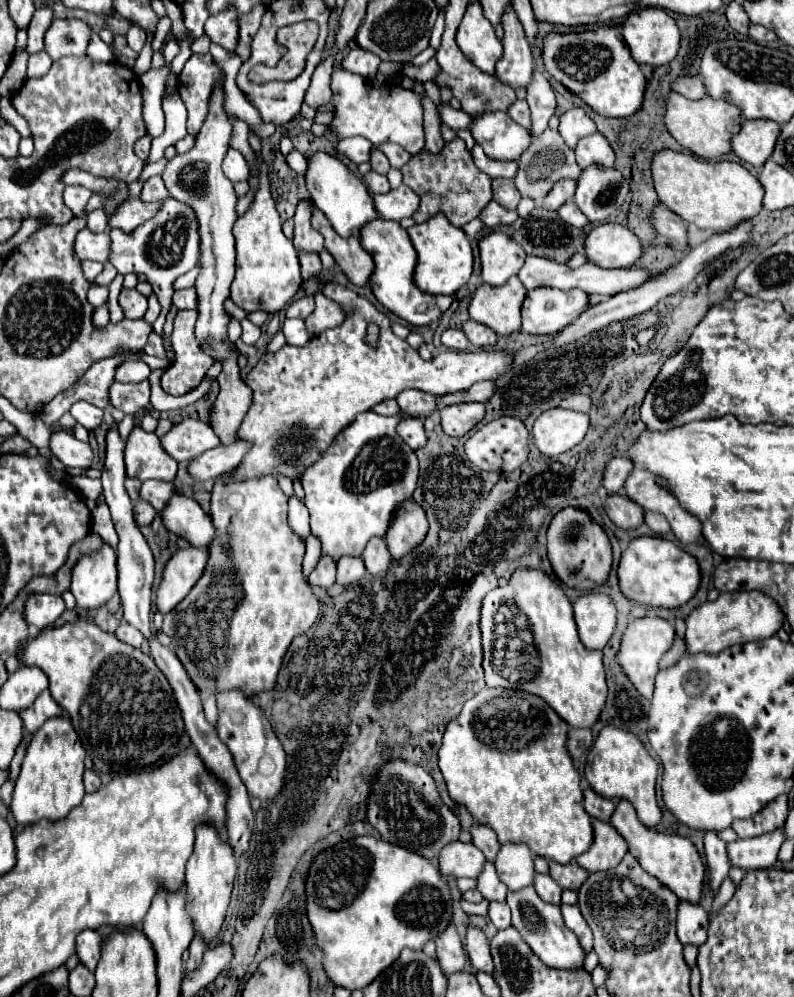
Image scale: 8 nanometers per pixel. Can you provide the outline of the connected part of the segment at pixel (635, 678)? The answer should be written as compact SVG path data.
M646 616L646 618L630 622L622 636L620 654L618 654L620 666L624 666L624 672L628 674L628 678L632 678L632 684L636 686L636 690L640 690L640 694L648 700L654 694L654 678L660 670L660 660L670 650L674 638L676 638L674 626L668 620L658 616Z

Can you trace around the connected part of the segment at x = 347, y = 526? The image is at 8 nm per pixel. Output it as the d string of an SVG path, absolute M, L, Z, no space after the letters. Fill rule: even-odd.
M362 412L346 426L326 452L304 472L304 504L310 512L310 528L322 542L322 552L338 560L344 554L362 556L366 542L372 536L384 536L392 518L392 512L400 502L412 496L418 482L418 458L412 448L396 434L396 424L404 418L404 412L396 416L380 416L374 412Z

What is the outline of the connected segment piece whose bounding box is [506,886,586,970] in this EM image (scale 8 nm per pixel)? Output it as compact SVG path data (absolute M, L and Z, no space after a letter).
M530 886L528 890L520 890L520 892L508 892L506 898L510 910L512 910L512 926L520 932L522 940L530 946L530 950L550 968L558 968L558 970L584 970L584 950L576 938L576 934L572 934L572 930L568 930L564 926L562 920L562 912L560 906L552 906L548 902L544 902L536 890Z

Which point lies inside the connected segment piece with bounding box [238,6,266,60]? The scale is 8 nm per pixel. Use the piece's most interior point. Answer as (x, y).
(249, 23)

